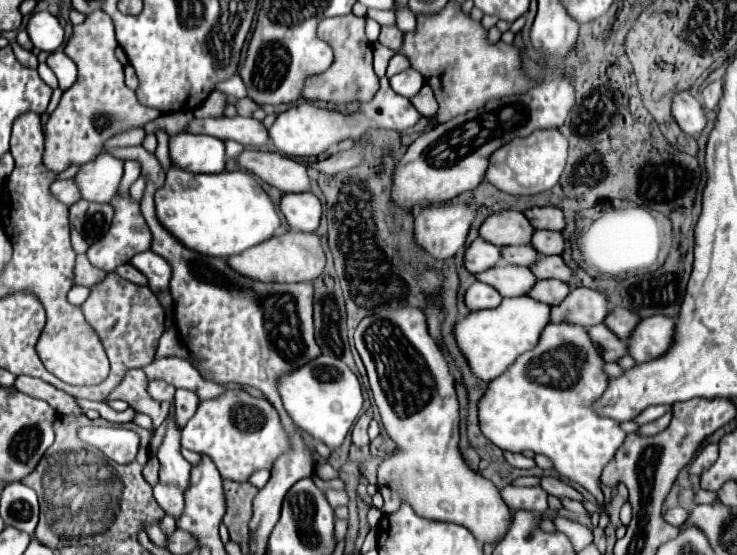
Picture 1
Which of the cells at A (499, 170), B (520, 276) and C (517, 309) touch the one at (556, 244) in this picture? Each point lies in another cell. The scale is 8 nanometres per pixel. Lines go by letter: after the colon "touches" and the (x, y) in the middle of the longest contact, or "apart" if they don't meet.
A: apart
B: apart
C: apart

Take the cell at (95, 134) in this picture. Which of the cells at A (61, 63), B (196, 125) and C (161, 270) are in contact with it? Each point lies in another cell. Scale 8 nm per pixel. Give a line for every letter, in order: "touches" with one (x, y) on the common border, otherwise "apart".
A: touches (74, 64)
B: apart
C: apart

